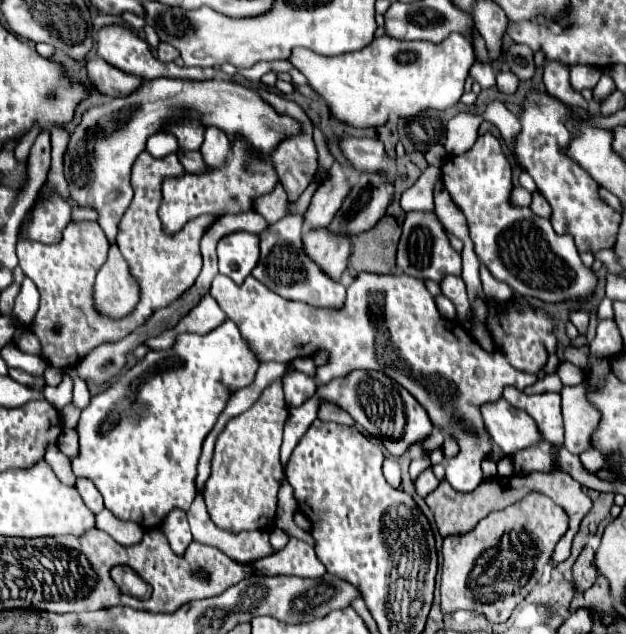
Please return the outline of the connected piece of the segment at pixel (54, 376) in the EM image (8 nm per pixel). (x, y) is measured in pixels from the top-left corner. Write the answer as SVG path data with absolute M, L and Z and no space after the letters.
M47 366L45 372L43 372L43 378L45 378L47 386L57 386L61 382L61 378L63 378L63 372L53 368L53 366Z

